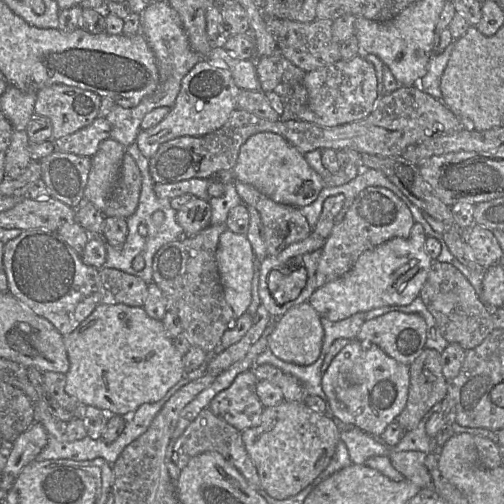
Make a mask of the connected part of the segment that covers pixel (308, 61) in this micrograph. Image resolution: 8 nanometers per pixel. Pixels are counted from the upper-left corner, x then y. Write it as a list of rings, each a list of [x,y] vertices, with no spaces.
[[[265,15],[265,23],[284,58],[306,73],[329,66],[340,60],[339,44],[332,33],[332,20],[315,19],[303,23]]]

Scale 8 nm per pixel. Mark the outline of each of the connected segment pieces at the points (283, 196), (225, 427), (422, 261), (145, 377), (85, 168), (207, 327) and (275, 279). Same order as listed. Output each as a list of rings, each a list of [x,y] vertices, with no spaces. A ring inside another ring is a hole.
[[[259,132],[250,136],[241,146],[233,176],[242,183],[250,184],[273,201],[301,208],[312,204],[325,186],[340,186],[356,178],[362,165],[360,153],[345,150],[349,163],[336,173],[322,178],[307,162],[305,155],[284,137],[273,132]]]
[[[209,407],[203,409],[176,440],[172,461],[182,470],[193,457],[204,452],[221,454],[238,469],[253,489],[262,490],[257,468],[246,451],[242,432],[216,416]]]
[[[415,222],[408,238],[395,237],[366,250],[350,271],[316,288],[308,302],[320,317],[332,322],[383,306],[411,304],[420,295],[435,260],[425,248],[426,238],[423,226]]]
[[[100,303],[63,341],[70,365],[65,374],[66,392],[80,405],[93,406],[110,415],[131,415],[144,404],[160,401],[186,374],[184,355],[166,335],[163,322],[149,317],[143,307]]]
[[[55,150],[40,160],[41,179],[49,195],[71,208],[84,202],[84,190],[91,169],[91,157]]]
[[[226,223],[210,225],[193,237],[184,236],[169,242],[155,253],[152,264],[153,282],[156,283],[163,293],[166,311],[174,313],[179,318],[183,332],[191,345],[200,347],[209,355],[214,354],[225,331],[234,328],[237,320],[233,309],[226,301],[216,260],[219,239],[226,230]]]
[[[303,266],[293,271],[289,268],[271,271],[269,288],[278,304],[285,304],[295,300],[307,283],[307,269]]]

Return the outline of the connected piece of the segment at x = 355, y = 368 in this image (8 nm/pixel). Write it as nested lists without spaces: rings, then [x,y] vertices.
[[[352,339],[334,357],[327,370],[323,373],[322,388],[336,418],[345,424],[354,425],[360,430],[380,438],[386,427],[396,420],[407,402],[409,365],[388,356],[375,344],[365,344],[358,339]]]

